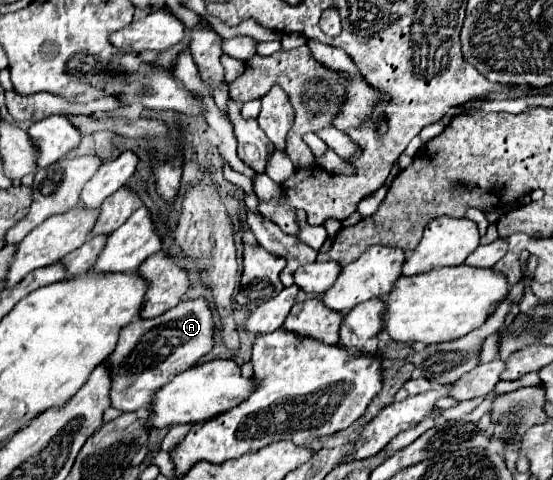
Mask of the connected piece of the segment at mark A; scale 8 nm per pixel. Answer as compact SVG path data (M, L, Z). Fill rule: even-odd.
M206 298L184 300L156 318L138 318L130 322L118 340L116 350L110 354L108 364L112 370L112 406L130 412L148 406L152 394L168 384L176 374L192 368L202 356L214 348L214 316Z

